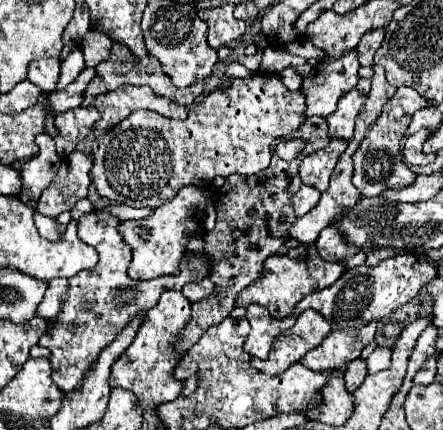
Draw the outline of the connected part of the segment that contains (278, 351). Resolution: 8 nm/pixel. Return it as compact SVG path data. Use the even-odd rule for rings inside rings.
M306 309L296 319L294 327L284 331L284 335L276 337L276 343L272 345L272 351L266 361L252 357L250 363L266 375L280 375L292 363L300 361L310 349L318 347L330 331L330 323L320 313Z

